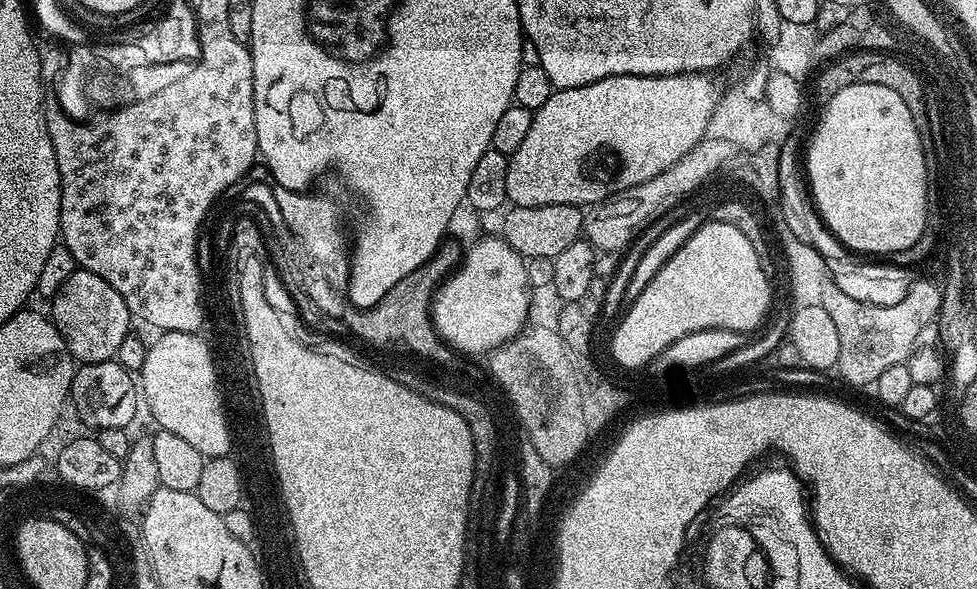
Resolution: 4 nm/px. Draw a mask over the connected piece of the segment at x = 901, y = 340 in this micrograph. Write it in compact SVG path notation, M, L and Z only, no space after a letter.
M916 278L909 287L909 292L902 302L894 306L870 305L850 298L836 285L828 296L824 296L821 306L834 318L834 326L838 326L838 346L840 362L838 373L848 384L875 385L878 374L882 374L889 366L905 363L910 354L910 346L914 346L914 338L922 326L933 323L940 315L941 285L932 280Z

